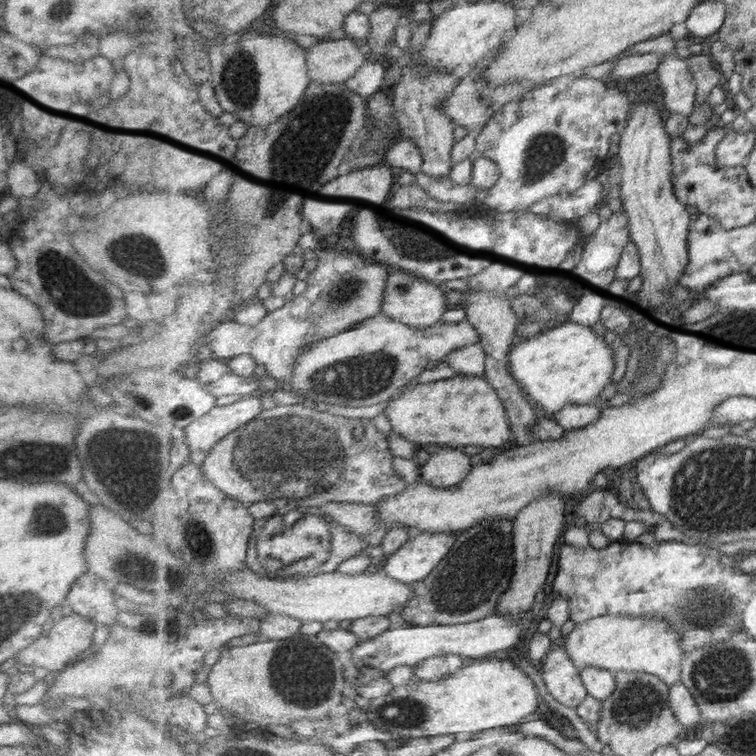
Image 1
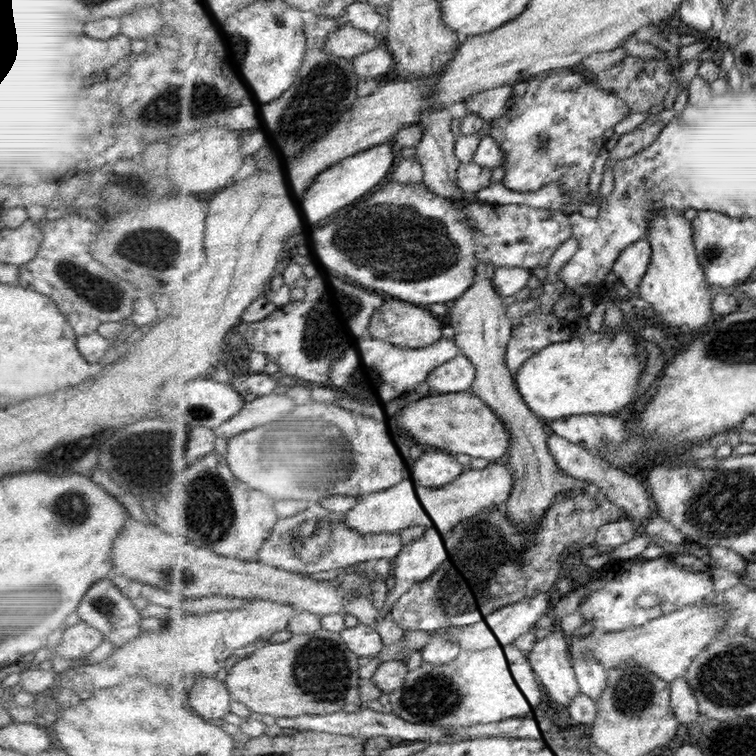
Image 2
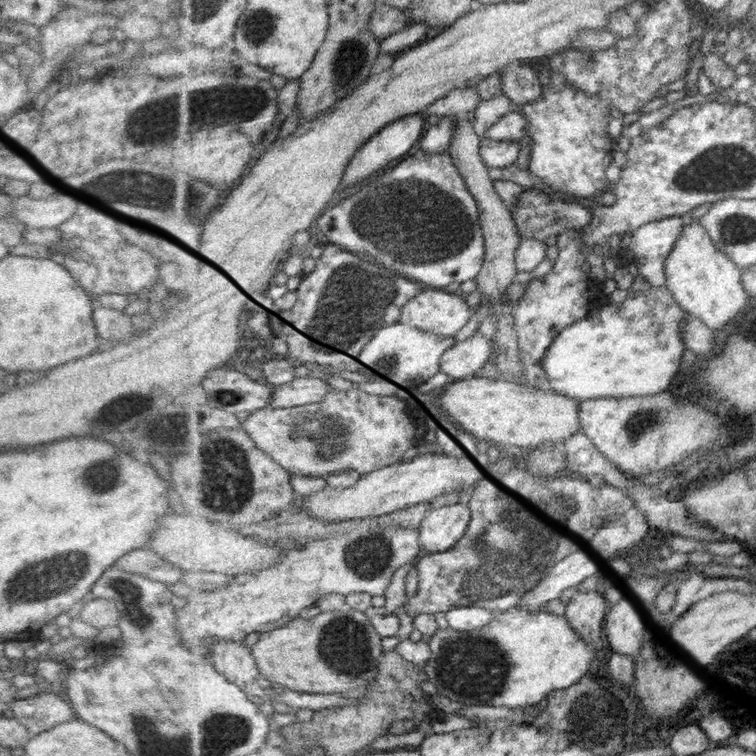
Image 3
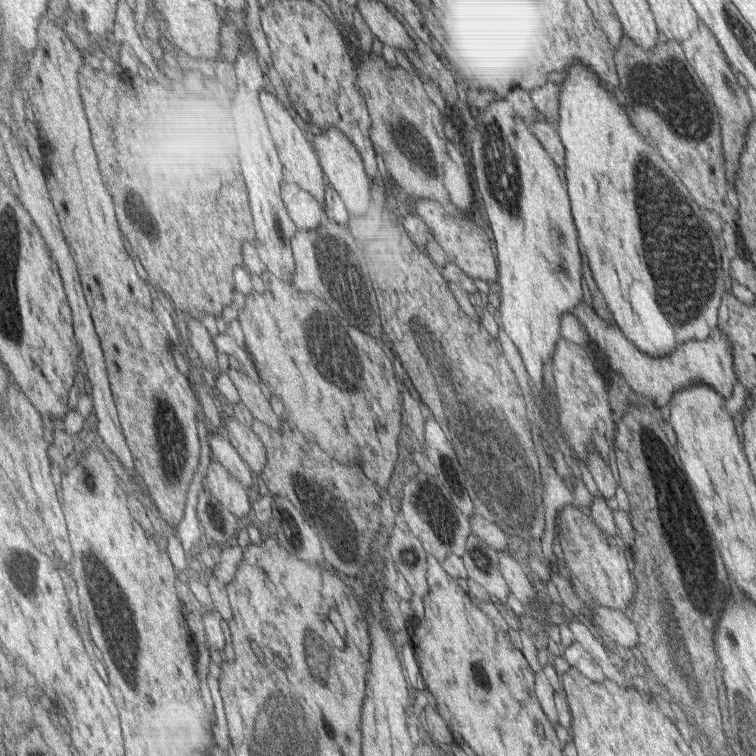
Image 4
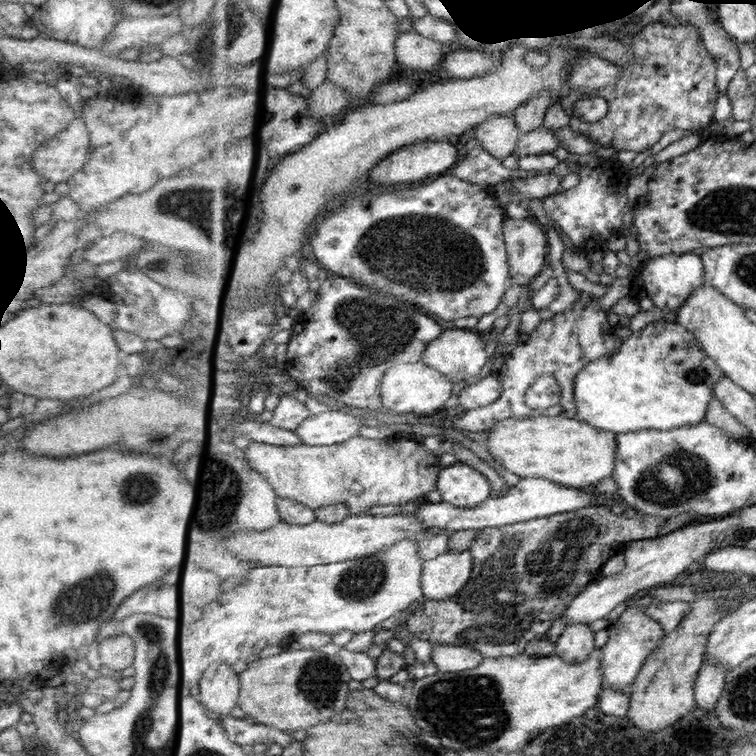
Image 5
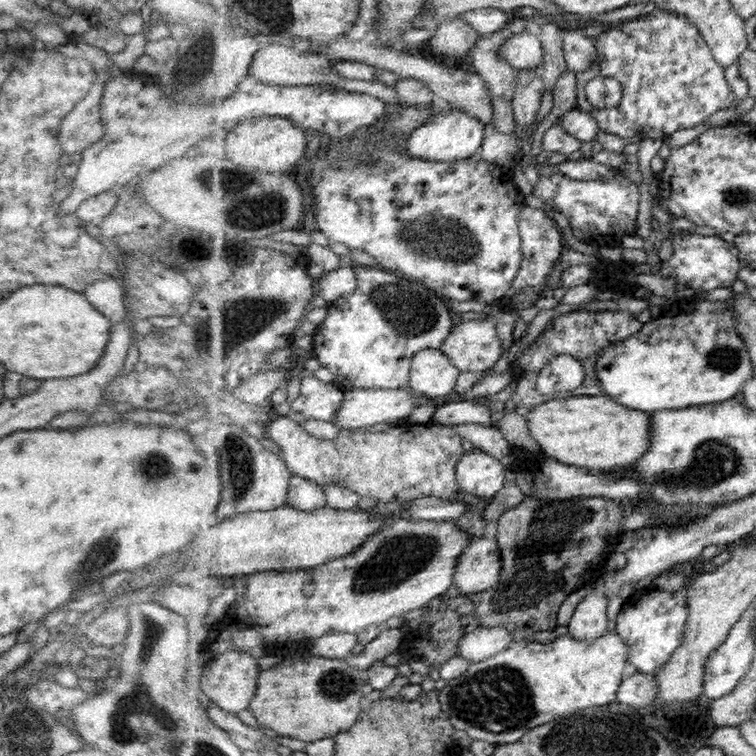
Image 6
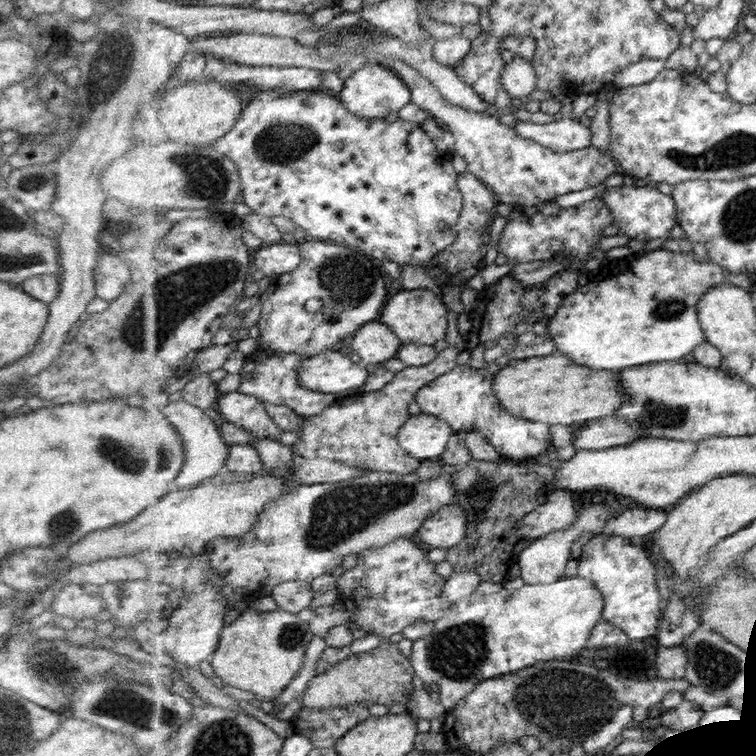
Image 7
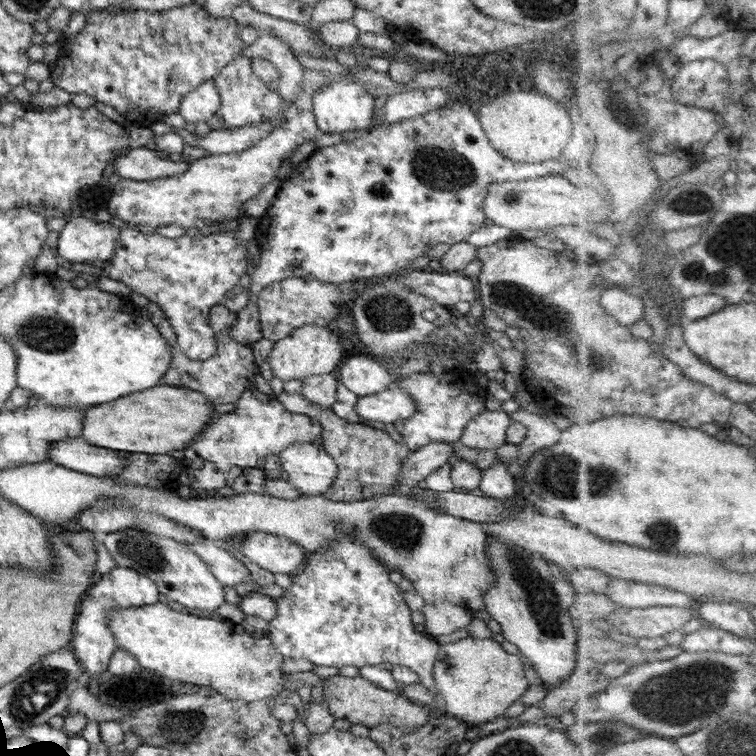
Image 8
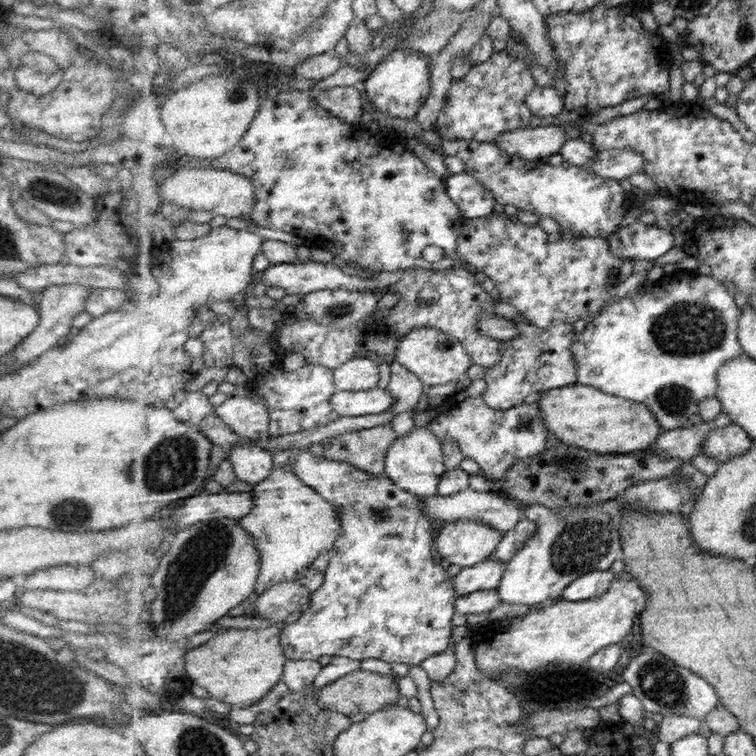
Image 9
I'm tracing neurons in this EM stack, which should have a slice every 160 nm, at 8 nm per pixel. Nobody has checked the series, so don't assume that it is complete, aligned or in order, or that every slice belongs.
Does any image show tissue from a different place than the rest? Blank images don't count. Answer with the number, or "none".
4

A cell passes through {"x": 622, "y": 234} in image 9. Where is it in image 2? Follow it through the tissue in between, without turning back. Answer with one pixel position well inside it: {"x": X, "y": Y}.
{"x": 635, "y": 263}

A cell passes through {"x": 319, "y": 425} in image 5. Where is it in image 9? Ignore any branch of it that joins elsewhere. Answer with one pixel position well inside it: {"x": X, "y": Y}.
{"x": 348, "y": 404}

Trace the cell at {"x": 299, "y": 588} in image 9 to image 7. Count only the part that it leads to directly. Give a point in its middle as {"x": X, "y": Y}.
{"x": 294, "y": 597}

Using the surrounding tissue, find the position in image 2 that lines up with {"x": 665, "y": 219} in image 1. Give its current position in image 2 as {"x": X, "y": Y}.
{"x": 666, "y": 214}

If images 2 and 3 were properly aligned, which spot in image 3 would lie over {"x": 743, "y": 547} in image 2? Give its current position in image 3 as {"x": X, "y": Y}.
{"x": 750, "y": 548}

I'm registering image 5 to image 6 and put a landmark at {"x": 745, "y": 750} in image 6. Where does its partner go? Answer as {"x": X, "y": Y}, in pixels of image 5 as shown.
{"x": 737, "y": 752}

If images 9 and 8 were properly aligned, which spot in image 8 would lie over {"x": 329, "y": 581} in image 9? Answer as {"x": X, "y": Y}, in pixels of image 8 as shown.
{"x": 390, "y": 587}

